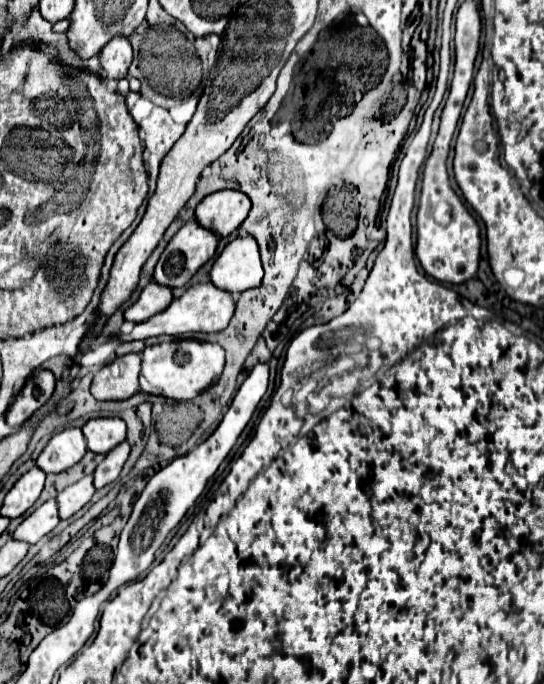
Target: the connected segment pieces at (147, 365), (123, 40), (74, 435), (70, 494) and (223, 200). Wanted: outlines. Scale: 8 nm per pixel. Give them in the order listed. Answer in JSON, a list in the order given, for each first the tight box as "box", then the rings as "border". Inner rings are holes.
[{"box":[141,340,225,400],"border":[[[175,340],[147,346],[141,352],[141,390],[173,400],[193,400],[205,388],[219,380],[225,366],[225,352],[219,344],[199,342],[199,340]]]},{"box":[101,36,133,80],"border":[[[117,36],[115,40],[111,40],[111,44],[103,48],[103,56],[101,56],[101,66],[107,74],[107,80],[125,78],[131,60],[133,60],[133,50],[129,38]]]},{"box":[37,428,87,472],"border":[[[67,428],[55,434],[45,450],[37,458],[37,466],[43,472],[63,472],[77,464],[87,452],[87,442],[81,428]]]},{"box":[57,476,95,520],"border":[[[85,476],[83,480],[75,482],[73,486],[67,486],[59,496],[57,496],[57,502],[59,502],[59,516],[61,520],[73,516],[75,512],[79,512],[93,496],[95,488],[93,488],[93,476]]]},{"box":[195,190,251,236],"border":[[[219,190],[205,196],[195,210],[197,222],[219,236],[229,236],[241,226],[251,210],[251,200],[239,190]]]}]

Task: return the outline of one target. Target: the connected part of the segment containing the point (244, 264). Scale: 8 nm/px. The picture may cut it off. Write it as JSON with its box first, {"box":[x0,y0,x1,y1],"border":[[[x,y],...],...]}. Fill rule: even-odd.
{"box":[211,236,263,292],"border":[[[237,236],[231,240],[211,268],[211,282],[227,292],[243,292],[261,284],[263,268],[259,246],[253,236]]]}

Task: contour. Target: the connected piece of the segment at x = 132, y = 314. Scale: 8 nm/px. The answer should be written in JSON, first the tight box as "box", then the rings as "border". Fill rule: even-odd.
{"box":[125,282,173,322],"border":[[[151,282],[143,288],[139,300],[125,310],[125,320],[131,320],[131,322],[143,322],[159,312],[163,312],[169,304],[173,302],[173,294],[167,286],[161,286],[157,282]]]}

